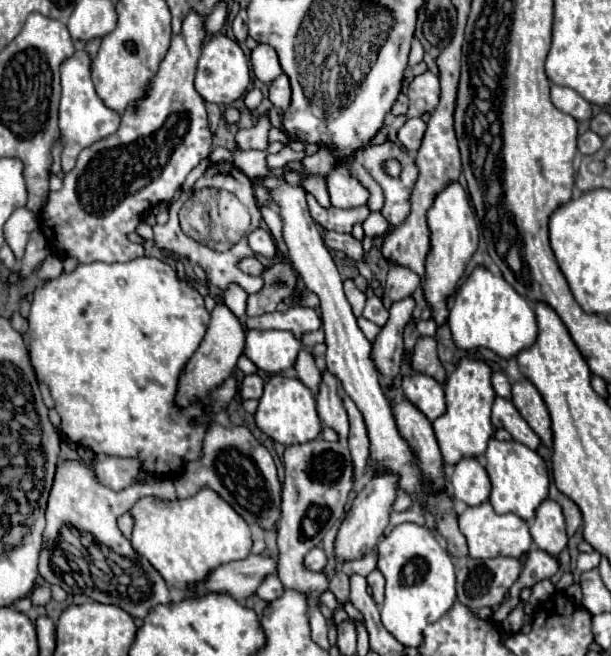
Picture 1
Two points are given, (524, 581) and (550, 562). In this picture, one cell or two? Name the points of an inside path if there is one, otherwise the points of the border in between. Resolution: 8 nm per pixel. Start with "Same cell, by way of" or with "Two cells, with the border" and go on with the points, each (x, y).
Same cell, by way of (525, 578), (539, 558)

